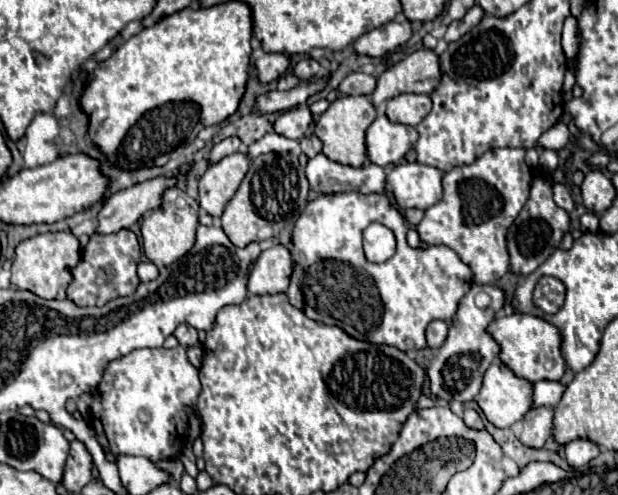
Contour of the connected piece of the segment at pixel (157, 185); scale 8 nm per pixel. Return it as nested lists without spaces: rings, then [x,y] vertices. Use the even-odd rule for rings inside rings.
[[[153,178],[109,196],[97,214],[97,234],[113,234],[135,224],[147,210],[159,206],[163,190],[175,186],[175,178]]]

